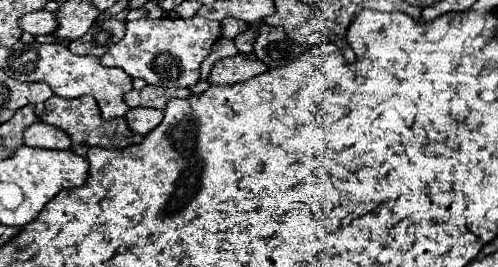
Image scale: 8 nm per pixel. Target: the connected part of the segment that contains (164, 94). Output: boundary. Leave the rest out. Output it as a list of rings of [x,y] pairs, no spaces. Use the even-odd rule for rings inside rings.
[[[145,86],[143,90],[131,90],[125,96],[125,102],[135,108],[135,106],[149,106],[163,110],[165,104],[173,98],[189,98],[191,90],[189,88],[161,88],[161,86]]]

